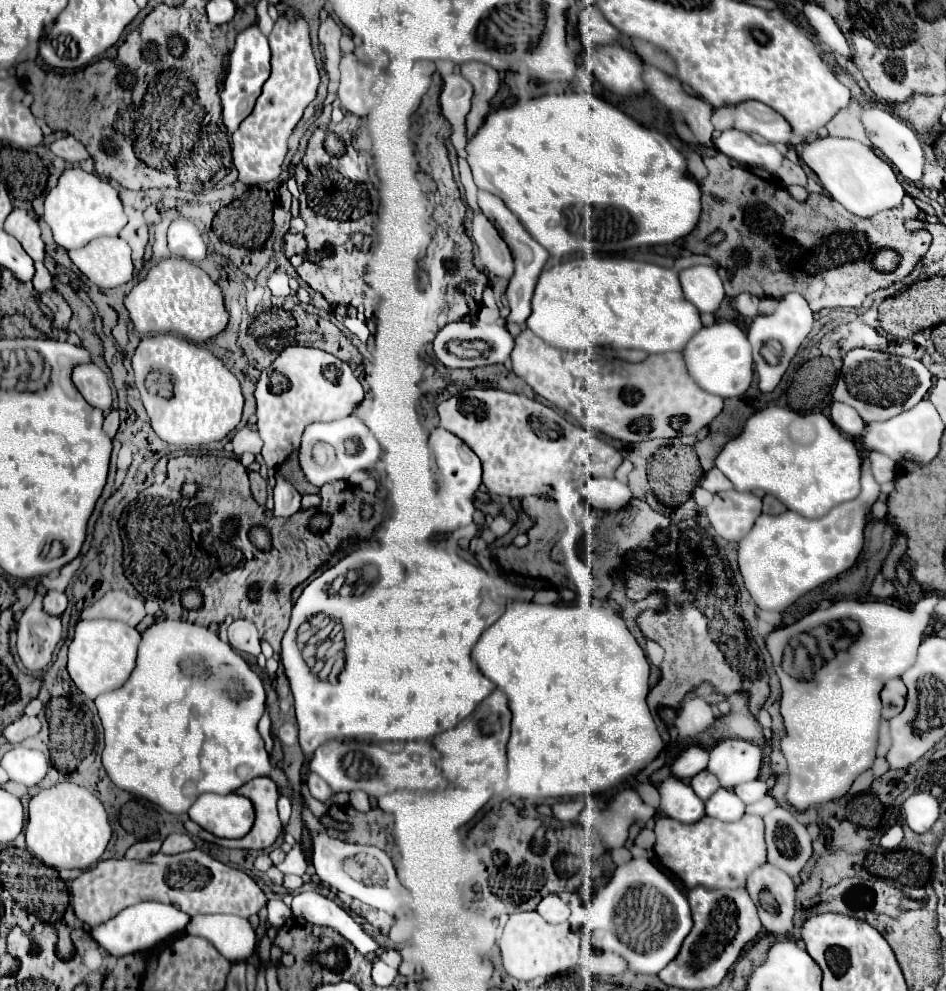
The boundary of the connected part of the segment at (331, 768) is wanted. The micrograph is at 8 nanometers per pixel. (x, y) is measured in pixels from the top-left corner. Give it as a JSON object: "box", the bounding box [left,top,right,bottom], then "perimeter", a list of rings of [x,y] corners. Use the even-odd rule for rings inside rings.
{"box":[311,741,359,791],"perimeter":[[[327,741],[315,751],[311,769],[317,775],[321,775],[335,791],[351,791],[359,787],[359,783],[351,783],[351,779],[345,775],[341,767],[341,757],[343,757],[341,741]]]}

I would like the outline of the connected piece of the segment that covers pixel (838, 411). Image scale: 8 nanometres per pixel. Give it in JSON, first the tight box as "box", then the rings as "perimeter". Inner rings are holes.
{"box":[829,401,865,439],"perimeter":[[[833,401],[831,407],[829,407],[829,417],[831,417],[833,425],[835,425],[841,433],[845,433],[847,437],[859,439],[859,437],[863,435],[865,423],[863,423],[863,419],[859,417],[859,413],[857,413],[853,407],[849,407],[849,405],[845,405],[845,403]]]}

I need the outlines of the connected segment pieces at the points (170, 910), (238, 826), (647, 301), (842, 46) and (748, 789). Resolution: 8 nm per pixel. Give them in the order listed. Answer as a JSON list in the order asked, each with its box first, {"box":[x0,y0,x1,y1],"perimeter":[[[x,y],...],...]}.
[{"box":[91,901,189,957],"perimeter":[[[143,901],[143,903],[123,909],[115,919],[109,919],[105,925],[95,927],[91,935],[111,955],[121,957],[127,953],[139,953],[139,951],[147,951],[147,949],[155,947],[159,941],[167,939],[169,935],[183,931],[187,923],[189,923],[189,915],[183,913],[181,909],[175,909],[171,905],[157,903],[157,901]]]},{"box":[187,793,255,839],"perimeter":[[[203,793],[197,797],[195,805],[191,805],[187,815],[205,831],[225,839],[239,839],[247,835],[255,819],[251,801],[247,797],[233,793],[229,795]]]},{"box":[525,255,701,353],"perimeter":[[[585,255],[581,259],[553,265],[541,273],[531,299],[531,315],[525,323],[545,343],[551,343],[563,351],[591,351],[595,347],[611,347],[667,353],[681,351],[685,343],[699,331],[701,319],[695,305],[683,297],[677,271],[631,259],[605,259]]]},{"box":[805,3,851,57],"perimeter":[[[805,3],[805,17],[811,23],[811,27],[815,29],[815,37],[819,43],[829,45],[831,51],[835,51],[843,57],[851,57],[851,49],[849,49],[843,33],[839,31],[837,23],[825,9],[821,9],[815,3]]]},{"box":[735,779,767,805],"perimeter":[[[755,779],[751,783],[743,783],[743,785],[735,787],[735,793],[749,805],[749,803],[755,803],[767,795],[767,783],[761,779]]]}]

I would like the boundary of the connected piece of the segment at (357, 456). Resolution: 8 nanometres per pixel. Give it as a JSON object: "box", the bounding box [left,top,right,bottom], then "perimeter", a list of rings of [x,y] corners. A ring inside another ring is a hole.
{"box":[297,417,381,487],"perimeter":[[[353,417],[309,425],[307,431],[303,431],[303,443],[297,449],[301,471],[307,477],[307,481],[315,487],[323,487],[325,483],[337,479],[349,479],[351,473],[369,469],[379,459],[379,453],[381,447],[377,439],[359,419]],[[345,441],[347,441],[347,449],[345,449]]]}

